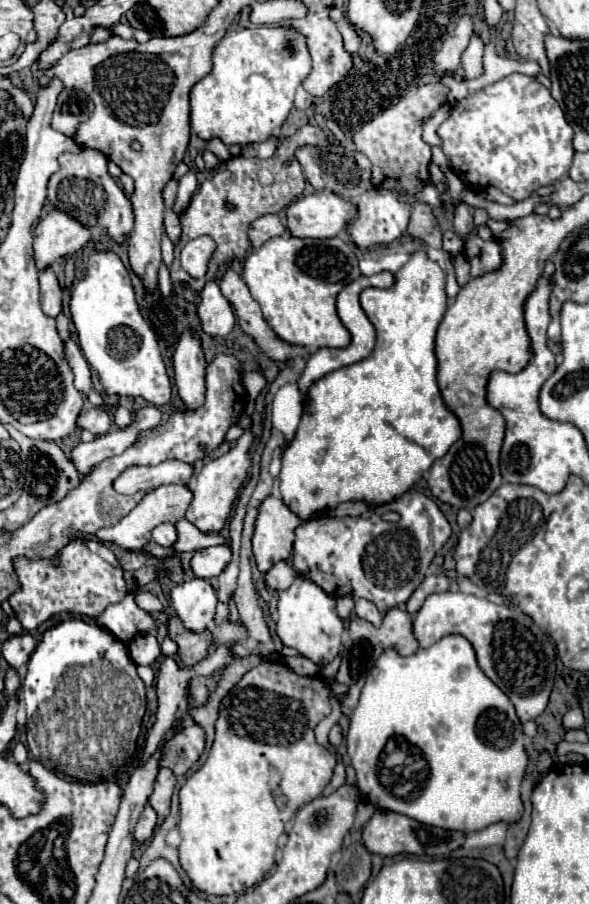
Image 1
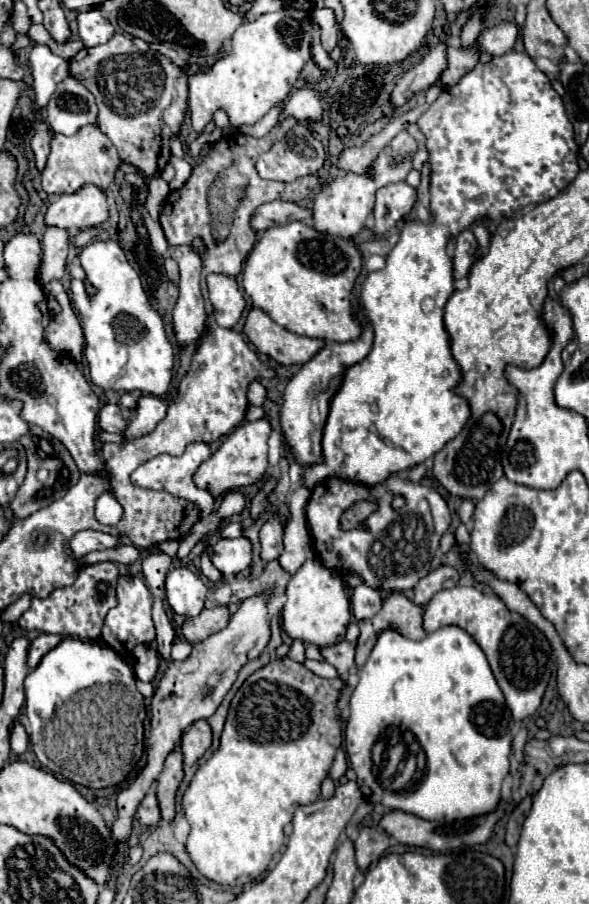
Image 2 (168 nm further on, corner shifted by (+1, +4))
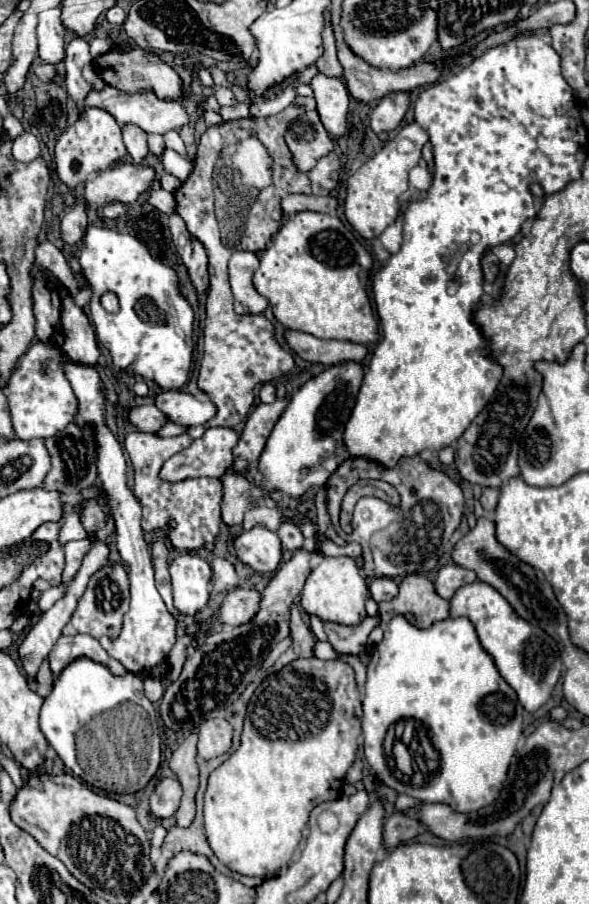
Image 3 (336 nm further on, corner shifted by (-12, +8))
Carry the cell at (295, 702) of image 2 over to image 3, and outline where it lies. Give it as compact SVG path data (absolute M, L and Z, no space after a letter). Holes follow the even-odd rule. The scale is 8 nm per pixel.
M317 657L311 659L295 659L293 663L285 665L281 671L271 673L263 679L263 683L255 689L251 701L249 701L249 709L247 709L247 719L245 719L245 727L241 733L241 747L225 761L221 763L209 777L209 785L205 791L205 833L209 839L211 849L215 851L215 855L219 857L221 863L225 863L227 867L231 867L233 871L241 873L241 875L249 875L249 877L261 877L261 879L269 879L275 877L279 873L281 867L285 867L295 849L299 847L301 839L303 839L303 829L307 825L309 813L325 803L325 801L333 801L341 795L341 783L345 779L345 773L349 771L349 767L355 761L357 755L357 737L361 735L361 691L355 685L355 671L351 665L343 663L343 661L323 661Z

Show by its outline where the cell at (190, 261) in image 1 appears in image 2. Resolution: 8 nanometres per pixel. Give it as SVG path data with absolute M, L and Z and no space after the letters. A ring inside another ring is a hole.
M196 241L192 245L180 245L180 247L170 247L168 249L170 257L176 259L176 263L180 265L180 297L178 297L178 303L174 307L174 335L176 335L176 341L182 345L182 347L188 347L188 345L194 345L198 343L200 335L204 333L206 329L206 313L204 313L204 301L202 301L202 295L200 295L200 269L204 267L204 261L202 261L202 253L204 253L204 241Z

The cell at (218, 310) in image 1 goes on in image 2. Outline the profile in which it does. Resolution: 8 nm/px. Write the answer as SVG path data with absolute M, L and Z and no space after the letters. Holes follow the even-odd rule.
M212 273L208 275L206 283L208 283L208 293L210 293L210 303L214 307L216 323L220 327L232 329L238 323L246 305L236 279Z

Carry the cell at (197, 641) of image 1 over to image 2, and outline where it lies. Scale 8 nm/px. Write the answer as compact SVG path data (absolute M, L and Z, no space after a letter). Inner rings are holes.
M212 607L212 609L204 609L198 617L186 619L182 625L182 635L188 643L196 645L204 639L208 639L212 633L218 633L220 629L224 629L230 621L230 611L228 607Z

